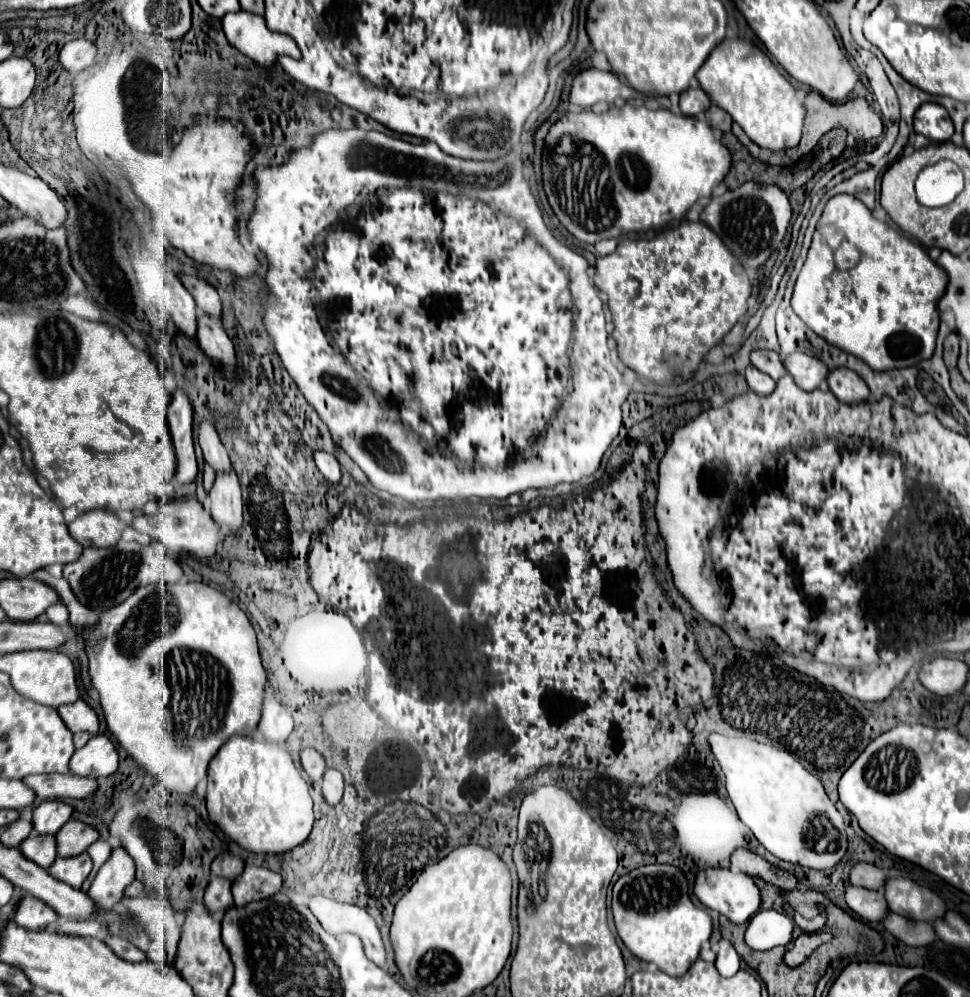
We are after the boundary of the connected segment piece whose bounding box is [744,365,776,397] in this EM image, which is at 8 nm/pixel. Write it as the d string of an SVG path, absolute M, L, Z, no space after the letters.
M748 365L746 367L746 371L744 371L744 377L746 377L746 383L748 383L748 387L750 387L750 391L754 391L754 393L758 393L758 395L770 395L772 391L774 391L774 381L766 375L766 373L762 373L762 371L758 371L756 367L752 367L752 365Z

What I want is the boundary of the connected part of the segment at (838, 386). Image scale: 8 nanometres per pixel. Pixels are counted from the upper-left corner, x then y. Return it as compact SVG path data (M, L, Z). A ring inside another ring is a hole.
M838 367L828 373L828 387L836 395L836 399L846 405L866 403L870 397L866 383L846 367Z

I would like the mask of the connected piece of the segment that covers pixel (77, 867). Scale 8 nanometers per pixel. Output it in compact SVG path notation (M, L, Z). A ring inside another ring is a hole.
M82 853L78 857L68 857L68 859L62 859L58 857L56 863L52 863L52 867L48 869L48 873L58 879L58 881L64 881L68 885L72 885L74 889L80 889L84 879L90 875L92 871L92 859L88 853Z

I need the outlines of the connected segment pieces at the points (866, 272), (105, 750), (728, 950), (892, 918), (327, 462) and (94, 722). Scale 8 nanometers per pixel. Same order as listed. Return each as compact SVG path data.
M836 195L832 197L826 207L824 207L824 213L816 225L816 231L814 231L814 237L812 237L812 245L810 245L810 251L808 251L808 257L806 257L806 263L802 267L802 271L798 273L798 279L796 279L796 285L794 285L794 293L792 293L792 309L794 313L804 321L804 325L808 329L812 329L816 335L824 337L830 345L836 345L840 349L844 349L846 353L852 353L856 355L858 359L862 359L866 365L870 365L874 371L888 371L888 369L900 369L900 367L912 367L912 365L918 365L920 361L926 361L932 357L934 353L934 345L936 345L936 333L938 333L938 321L940 321L940 313L938 313L938 301L940 297L944 295L944 289L946 289L946 273L944 269L940 269L932 259L930 255L926 253L926 249L922 245L916 245L912 243L910 239L906 239L900 231L888 227L884 221L878 221L872 211L862 203L858 201L856 197L852 195Z
M92 735L90 741L82 749L76 749L70 759L70 773L82 775L82 777L94 777L94 779L102 775L108 777L116 771L116 767L118 767L118 751L106 735Z
M720 939L720 949L716 957L716 969L722 977L732 977L740 969L740 957L734 949L734 945L728 939Z
M888 911L882 923L884 923L886 931L890 931L896 939L900 939L902 943L912 945L912 947L922 947L922 945L928 945L936 939L930 923L906 919L894 911Z
M314 451L314 461L316 461L316 467L326 477L328 483L332 483L332 485L340 483L340 475L342 475L340 473L340 465L338 465L338 461L336 461L336 457L332 453Z
M82 699L74 701L74 703L66 703L58 707L60 717L64 719L66 727L76 733L76 731L88 731L88 733L98 733L98 717L92 711L92 707L88 703L84 703Z

